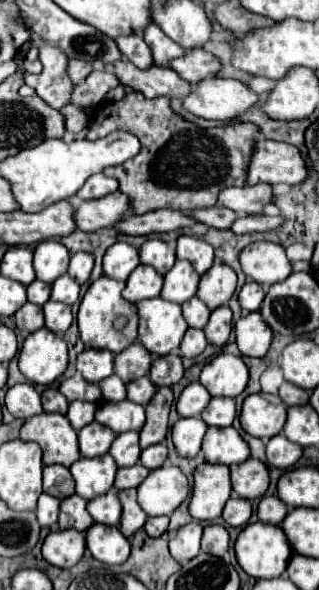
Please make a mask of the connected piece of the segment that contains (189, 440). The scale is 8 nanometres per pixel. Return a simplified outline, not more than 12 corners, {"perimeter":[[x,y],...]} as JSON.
{"perimeter":[[180,418],[172,440],[180,456],[200,452],[208,426],[202,418]]}

